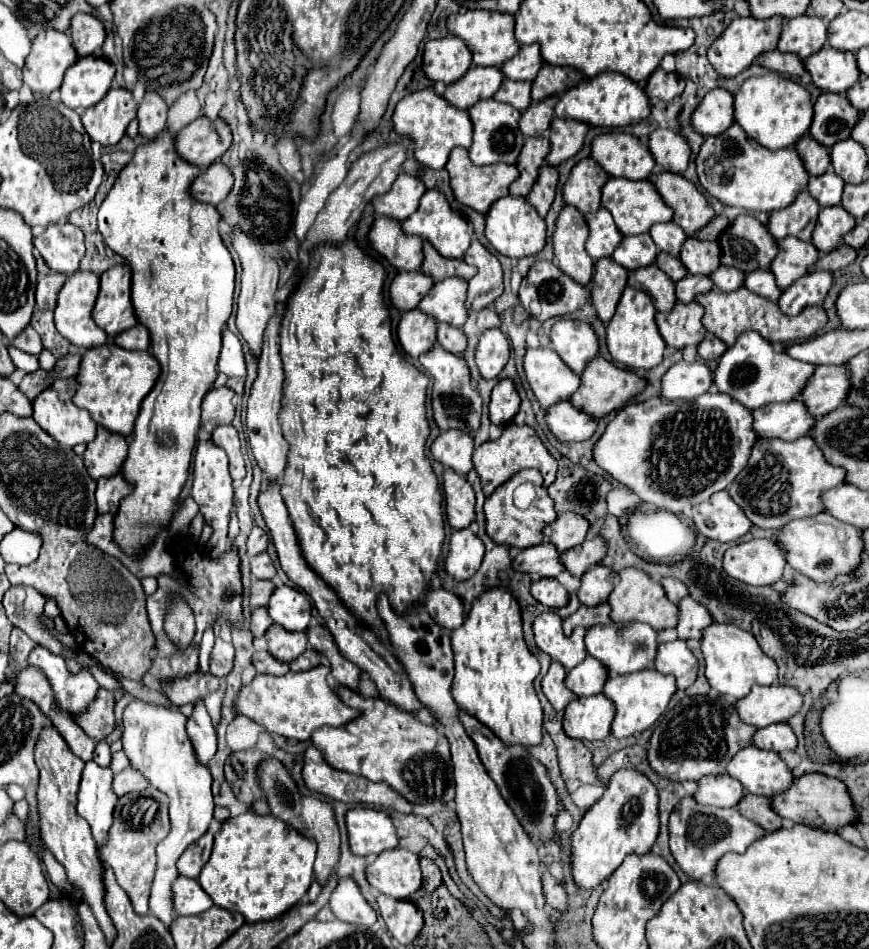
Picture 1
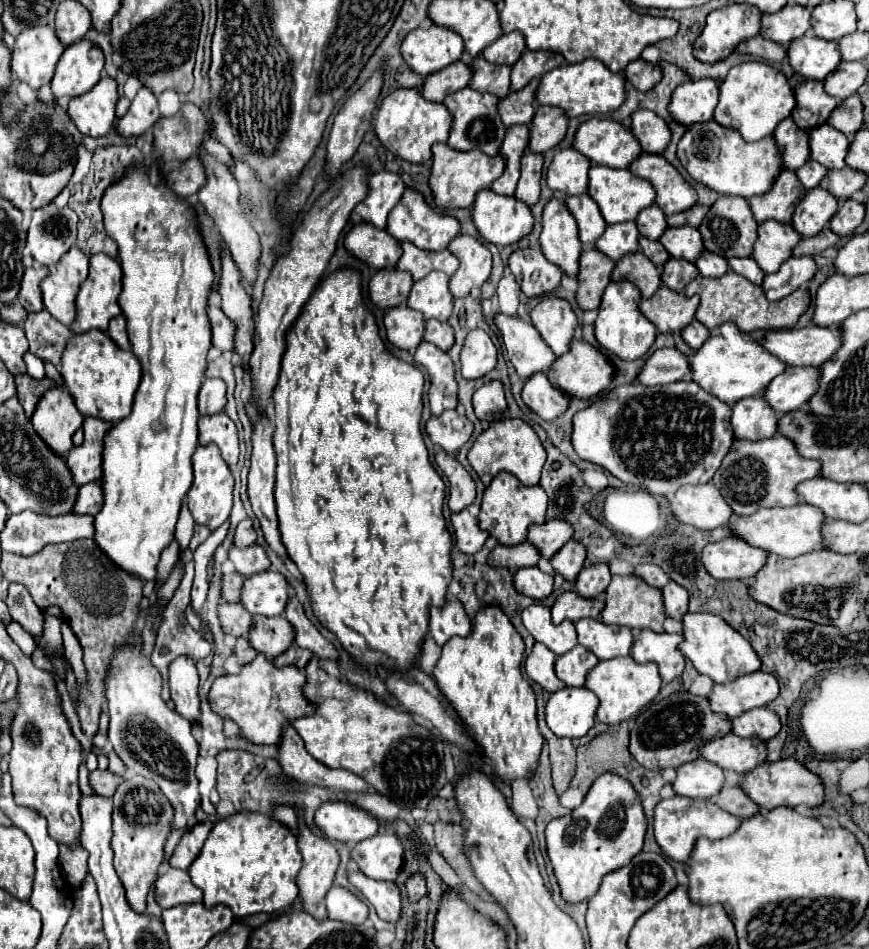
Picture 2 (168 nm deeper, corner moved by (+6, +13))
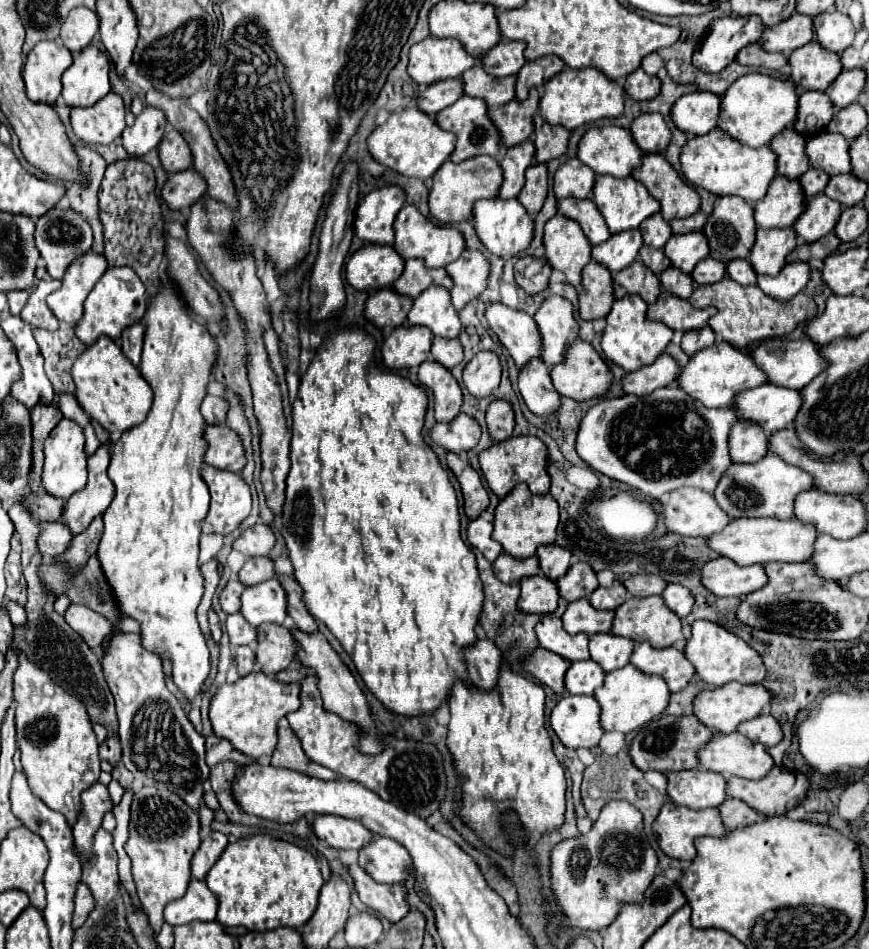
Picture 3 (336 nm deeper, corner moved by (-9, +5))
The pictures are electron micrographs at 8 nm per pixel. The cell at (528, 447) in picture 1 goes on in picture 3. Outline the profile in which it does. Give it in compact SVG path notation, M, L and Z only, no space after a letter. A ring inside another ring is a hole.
M519 435L519 437L509 437L507 441L495 443L489 449L479 453L479 463L491 491L499 499L503 499L517 483L527 483L531 493L535 495L549 493L551 477L547 475L547 445L535 435Z

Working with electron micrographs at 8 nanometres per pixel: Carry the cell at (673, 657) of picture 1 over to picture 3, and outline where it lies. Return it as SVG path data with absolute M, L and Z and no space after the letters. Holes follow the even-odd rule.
M639 643L631 655L631 663L643 673L661 675L671 691L683 691L695 675L695 667L677 647L655 649L649 643Z

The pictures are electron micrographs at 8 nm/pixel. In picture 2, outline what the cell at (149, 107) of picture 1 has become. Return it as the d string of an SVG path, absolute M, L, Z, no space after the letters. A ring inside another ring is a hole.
M142 87L132 99L128 113L116 121L114 131L120 137L140 137L158 121L158 117L160 113L158 113L158 101L154 93Z

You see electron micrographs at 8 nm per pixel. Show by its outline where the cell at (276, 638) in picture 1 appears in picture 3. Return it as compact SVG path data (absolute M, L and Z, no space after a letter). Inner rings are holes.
M263 623L259 625L259 645L257 645L257 663L263 673L279 673L287 669L289 663L295 659L299 643L293 633L277 623Z

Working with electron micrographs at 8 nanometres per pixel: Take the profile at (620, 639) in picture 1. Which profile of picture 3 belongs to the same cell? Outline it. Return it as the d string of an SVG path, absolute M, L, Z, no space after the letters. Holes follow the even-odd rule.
M597 633L589 637L591 659L597 661L607 673L621 669L629 663L635 643L627 637L615 637L611 633Z

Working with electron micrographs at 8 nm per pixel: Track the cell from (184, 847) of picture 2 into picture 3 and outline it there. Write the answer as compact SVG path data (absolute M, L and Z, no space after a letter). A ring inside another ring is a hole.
M211 831L199 845L199 849L193 855L191 861L191 875L199 881L203 881L209 873L209 869L215 865L215 861L221 857L223 849L227 847L227 835L221 831Z

